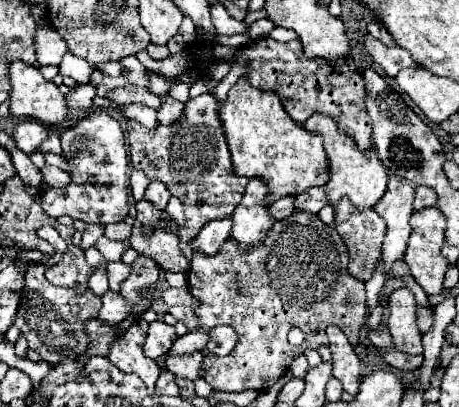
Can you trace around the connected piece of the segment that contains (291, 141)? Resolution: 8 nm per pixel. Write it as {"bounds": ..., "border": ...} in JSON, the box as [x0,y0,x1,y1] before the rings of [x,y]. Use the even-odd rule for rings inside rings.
{"bounds":[219,76,329,204],"border":[[[243,76],[229,90],[227,100],[219,108],[219,116],[231,150],[233,172],[237,172],[237,176],[261,178],[269,188],[265,204],[329,182],[329,160],[323,148],[323,136],[307,132],[301,124],[293,122],[275,92],[261,92],[249,86]]]}

